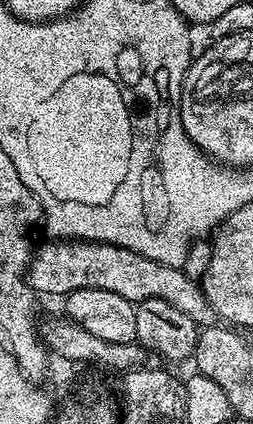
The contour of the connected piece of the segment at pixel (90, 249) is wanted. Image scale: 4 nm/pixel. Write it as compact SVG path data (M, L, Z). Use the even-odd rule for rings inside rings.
M59 239L46 243L40 250L36 250L26 278L36 294L66 297L73 291L87 289L110 291L133 303L147 298L163 298L189 315L198 328L204 329L218 322L215 308L207 301L198 282L187 277L178 266L159 264L128 248L102 241Z

